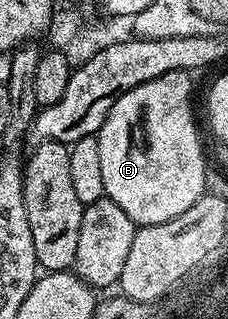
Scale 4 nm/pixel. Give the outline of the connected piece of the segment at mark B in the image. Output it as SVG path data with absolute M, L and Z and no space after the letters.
M173 70L172 72L164 72L164 76L156 76L156 80L148 80L144 84L124 92L124 96L120 96L120 100L116 100L116 104L112 104L104 124L98 129L96 137L100 144L100 168L104 175L105 197L120 204L120 208L124 208L124 212L128 212L128 216L134 221L135 227L164 224L168 220L174 220L176 216L187 212L192 204L195 204L203 194L207 193L206 167L208 159L206 159L205 152L202 151L202 142L198 139L198 126L194 123L194 106L190 103L194 98L194 82L190 78L193 77L185 70Z

